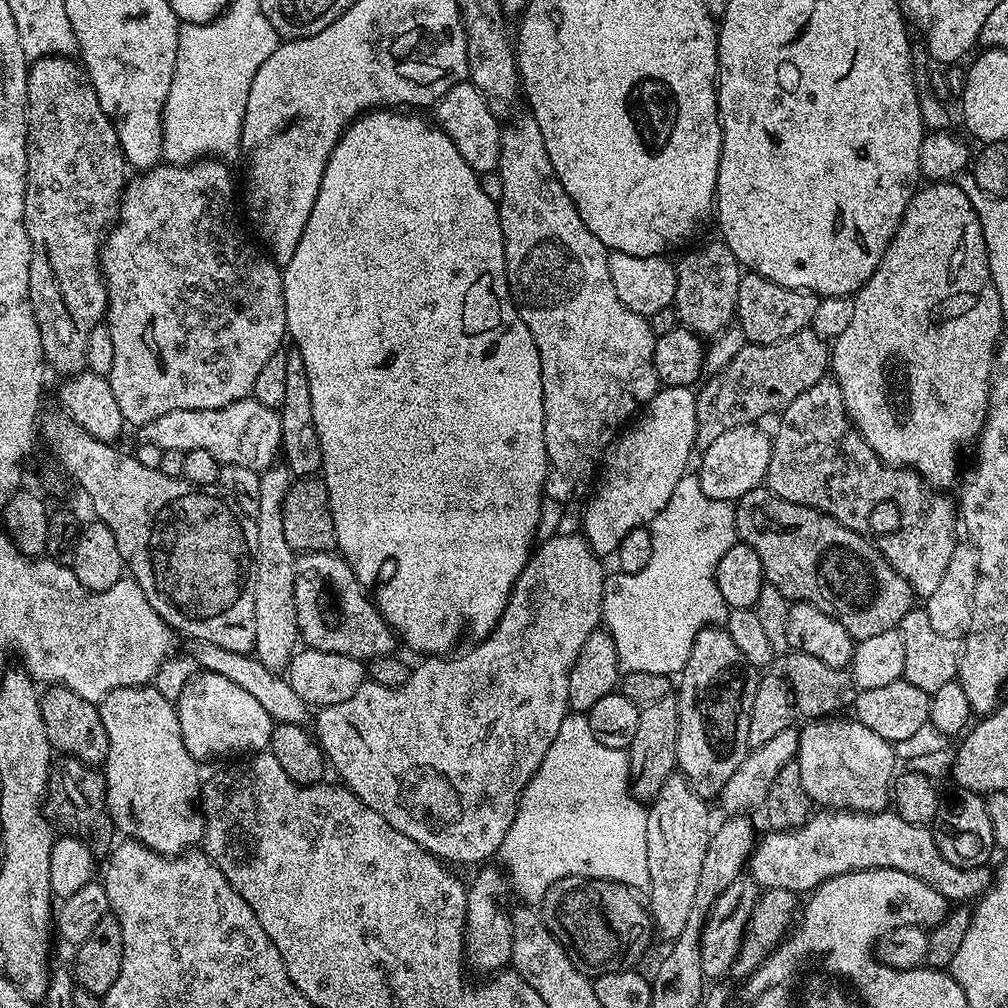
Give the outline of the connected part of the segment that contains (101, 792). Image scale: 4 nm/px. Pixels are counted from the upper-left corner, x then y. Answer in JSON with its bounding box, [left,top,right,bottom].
[44,755,114,854]

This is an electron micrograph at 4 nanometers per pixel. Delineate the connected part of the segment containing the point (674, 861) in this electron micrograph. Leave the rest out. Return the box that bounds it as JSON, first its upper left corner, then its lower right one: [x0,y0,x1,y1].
[646,774,710,942]

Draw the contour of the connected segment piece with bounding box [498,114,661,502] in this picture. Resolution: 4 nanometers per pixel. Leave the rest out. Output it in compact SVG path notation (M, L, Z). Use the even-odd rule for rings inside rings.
M531 114L517 115L501 131L500 167L498 171L502 178L502 198L498 201L498 207L500 210L500 225L504 235L504 261L508 271L508 288L512 292L512 301L516 304L522 322L526 322L526 326L534 338L534 346L538 346L538 358L542 366L544 441L546 442L546 454L548 455L548 477L544 483L544 496L549 496L561 502L576 502L581 499L579 496L585 495L584 497L587 497L589 495L590 489L593 487L592 479L595 476L597 479L598 469L601 467L610 445L617 439L618 433L641 409L654 399L661 387L660 379L657 378L654 370L654 346L656 345L657 333L652 332L651 326L648 325L651 324L649 317L634 314L634 310L622 306L618 293L614 290L614 282L610 282L609 251L602 242L598 242L598 238L594 238L594 234L590 234L590 230L586 230L586 222L582 222L570 194L566 194L562 182L558 182L558 174L554 174L554 166L550 166L550 154L546 154L546 142L542 142L542 130L538 130L538 122Z

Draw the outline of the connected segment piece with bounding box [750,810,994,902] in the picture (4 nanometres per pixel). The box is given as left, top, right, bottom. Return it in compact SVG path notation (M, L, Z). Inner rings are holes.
M816 810L802 826L787 830L768 830L765 833L765 836L763 833L757 839L750 861L751 879L755 880L761 889L781 888L797 894L808 894L813 888L835 876L851 872L869 872L871 868L889 868L926 882L931 888L938 890L945 901L972 902L988 891L994 879L993 869L988 866L982 868L954 866L954 862L947 860L938 850L931 827L906 822L906 818L902 818L894 810L883 812Z

